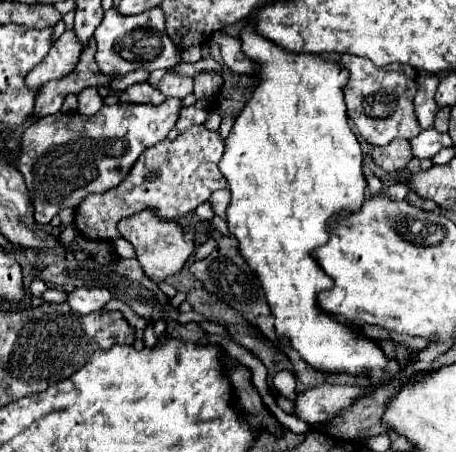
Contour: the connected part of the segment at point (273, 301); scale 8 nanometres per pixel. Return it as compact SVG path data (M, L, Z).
M248 19L242 27L240 39L242 51L246 51L258 67L254 73L258 83L252 87L254 95L250 97L250 103L246 103L234 121L218 167L232 191L232 203L226 213L228 229L238 239L242 257L256 271L262 283L272 315L276 317L276 335L288 339L300 357L320 371L346 371L350 375L370 371L370 375L378 379L400 375L402 367L398 361L388 359L382 349L374 341L364 339L356 327L330 319L316 305L316 295L330 289L334 283L310 253L328 241L330 215L338 211L356 211L366 195L360 143L348 125L342 91L348 83L348 71L338 61L284 51L276 43L262 37L252 25L252 19Z

